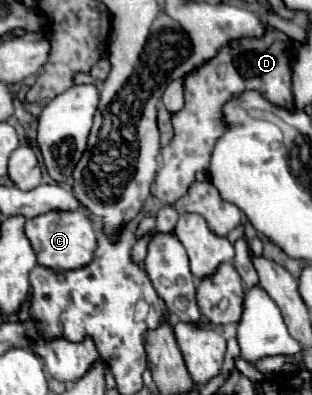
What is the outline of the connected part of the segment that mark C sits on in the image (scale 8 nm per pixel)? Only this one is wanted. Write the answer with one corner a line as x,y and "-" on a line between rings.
83,209
75,211
49,211
45,215
27,219
25,233
37,253
37,263
51,269
79,269
91,263
97,247
97,233
91,219

